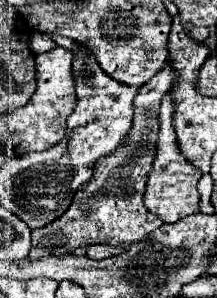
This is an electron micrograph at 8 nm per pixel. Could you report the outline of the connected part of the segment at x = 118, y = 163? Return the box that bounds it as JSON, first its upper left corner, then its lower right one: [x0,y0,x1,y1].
[30,62,176,260]

